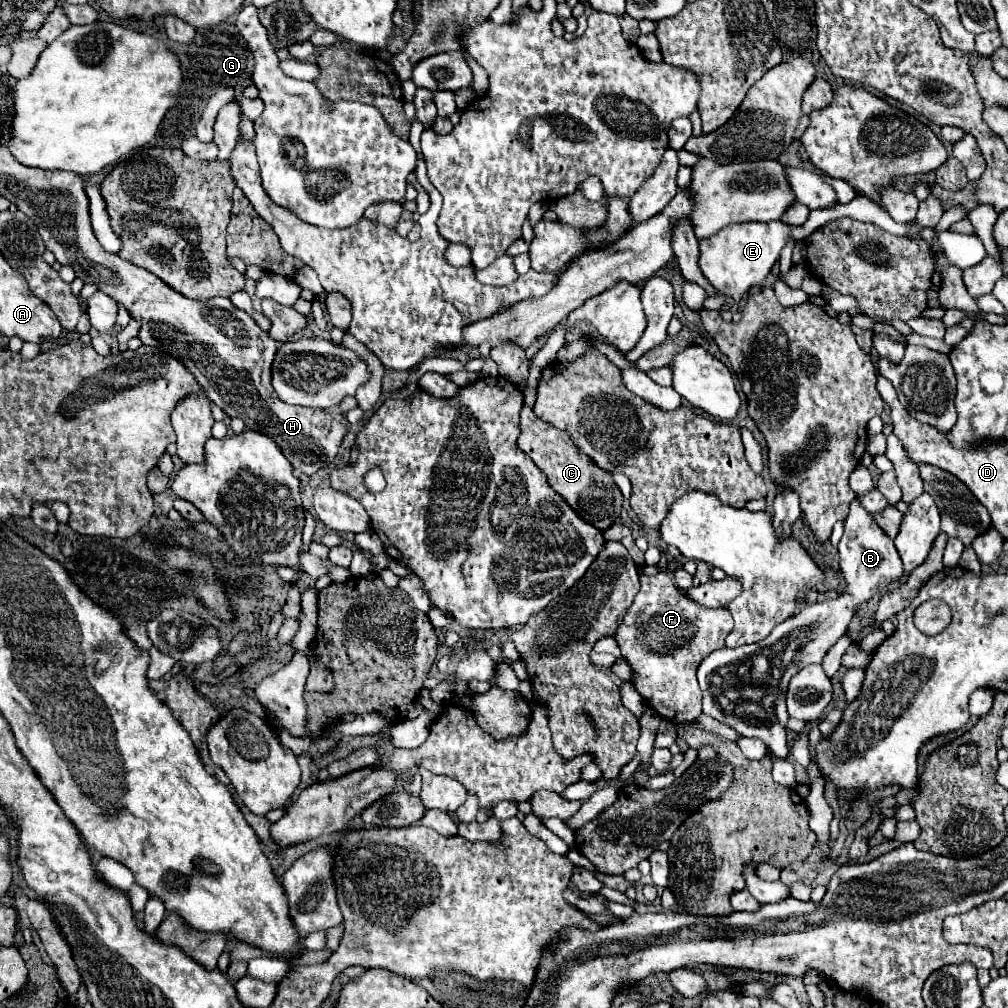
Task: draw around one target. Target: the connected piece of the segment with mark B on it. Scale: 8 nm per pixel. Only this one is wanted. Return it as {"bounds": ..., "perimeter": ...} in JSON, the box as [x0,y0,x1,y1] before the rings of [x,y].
{"bounds":[704,498,904,758],"perimeter":[[[858,498],[852,500],[850,514],[844,520],[844,534],[838,542],[838,554],[838,566],[846,578],[846,588],[840,598],[808,604],[796,616],[788,618],[788,622],[776,626],[764,642],[740,648],[722,648],[704,658],[704,680],[712,680],[712,694],[706,692],[704,696],[706,714],[726,722],[740,736],[762,740],[776,758],[788,756],[786,686],[790,678],[806,664],[820,664],[834,642],[846,634],[856,608],[874,594],[880,594],[882,588],[898,580],[904,572],[894,540],[880,530],[872,514],[860,506]]]}

